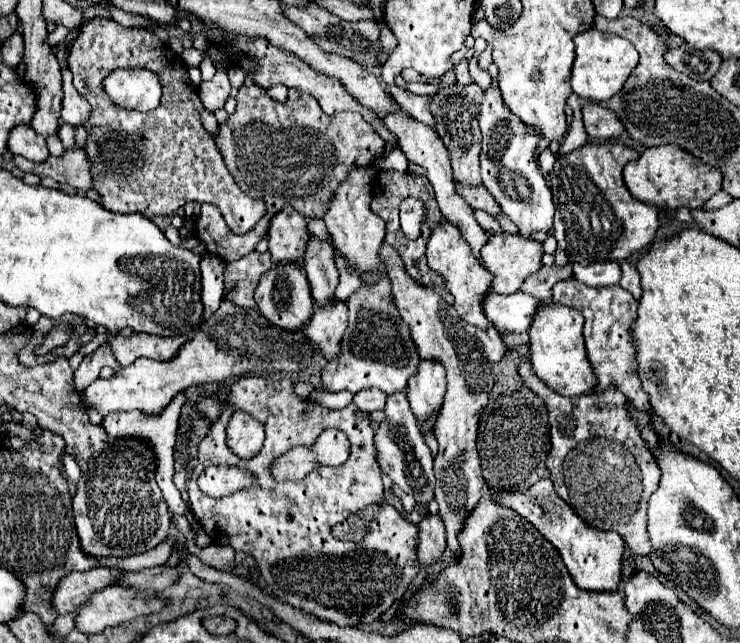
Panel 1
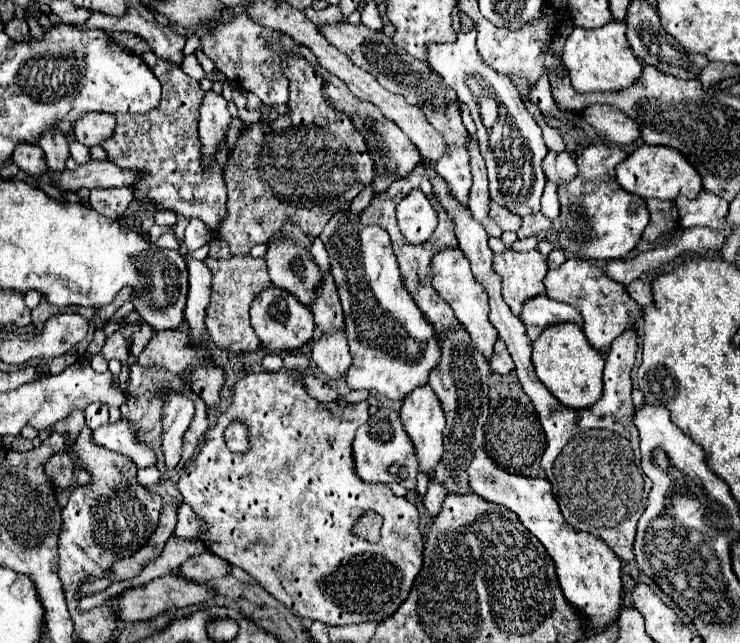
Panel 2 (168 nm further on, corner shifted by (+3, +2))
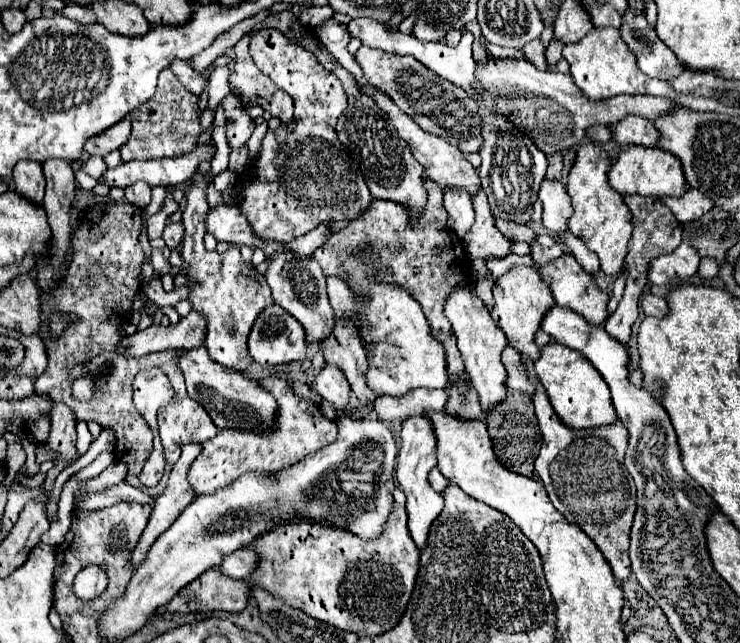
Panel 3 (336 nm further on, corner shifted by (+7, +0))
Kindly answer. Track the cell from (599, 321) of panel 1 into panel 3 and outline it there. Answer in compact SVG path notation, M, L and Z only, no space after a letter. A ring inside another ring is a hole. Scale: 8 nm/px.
M563 254L555 262L549 262L549 266L543 266L541 268L541 278L549 284L557 306L571 308L573 312L581 314L593 326L603 326L605 320L609 318L609 312L607 312L609 296L597 288L595 280L593 280L593 274L585 272L581 268L581 264L575 260L573 254Z

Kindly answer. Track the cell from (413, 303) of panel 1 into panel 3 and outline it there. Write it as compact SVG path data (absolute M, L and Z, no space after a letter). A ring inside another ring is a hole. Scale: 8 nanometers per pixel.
M467 374L457 382L451 380L445 386L445 392L449 394L449 400L445 404L445 412L449 416L457 416L461 420L483 420L485 418L479 398L477 398L477 390L473 388Z

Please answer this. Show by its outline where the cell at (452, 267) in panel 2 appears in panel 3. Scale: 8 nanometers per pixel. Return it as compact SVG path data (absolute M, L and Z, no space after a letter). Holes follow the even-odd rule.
M459 284L445 300L445 316L449 318L453 332L457 336L457 346L465 362L465 370L479 392L483 412L493 408L505 398L505 366L501 364L501 350L507 346L503 330L493 322L489 310L483 306L473 290L473 284Z

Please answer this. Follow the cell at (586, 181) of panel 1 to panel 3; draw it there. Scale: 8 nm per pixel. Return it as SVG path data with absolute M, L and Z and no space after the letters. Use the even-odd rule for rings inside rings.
M581 144L577 158L569 172L567 192L573 204L573 216L569 218L569 230L585 242L585 246L599 256L601 270L609 276L615 276L623 270L623 260L627 256L627 244L633 234L633 216L623 196L617 194L607 184L607 172L613 164L613 158L595 144Z

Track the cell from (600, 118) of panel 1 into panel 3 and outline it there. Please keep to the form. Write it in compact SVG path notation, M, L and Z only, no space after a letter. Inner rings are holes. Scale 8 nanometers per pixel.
M627 116L617 124L609 126L611 130L611 140L617 142L619 146L631 146L631 144L641 144L641 146L655 146L657 144L657 130L651 124L651 120L637 118L637 116Z

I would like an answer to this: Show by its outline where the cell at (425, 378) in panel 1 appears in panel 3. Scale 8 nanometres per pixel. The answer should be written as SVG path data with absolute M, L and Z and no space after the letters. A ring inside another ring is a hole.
M413 416L407 418L401 424L401 448L399 448L399 456L397 456L397 468L395 468L395 478L399 480L405 496L407 496L407 516L409 516L409 532L413 542L423 548L425 540L427 540L427 532L431 522L441 514L443 510L443 496L437 494L429 482L427 476L429 472L437 466L437 438L433 432L433 422L427 416Z

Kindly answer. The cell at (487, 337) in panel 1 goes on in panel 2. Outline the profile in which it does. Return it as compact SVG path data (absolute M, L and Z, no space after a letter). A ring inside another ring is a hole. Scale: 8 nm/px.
M497 340L497 344L495 344L495 354L491 358L491 370L497 372L497 374L513 372L513 360L509 356L507 346L501 340Z

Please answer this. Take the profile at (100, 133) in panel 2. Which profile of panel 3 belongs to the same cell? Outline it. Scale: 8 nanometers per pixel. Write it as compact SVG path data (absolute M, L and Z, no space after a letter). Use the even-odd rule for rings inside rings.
M127 116L125 120L113 124L109 130L89 138L85 142L85 152L105 156L105 154L121 148L125 144L125 140L129 138L129 134L131 134L131 122L129 122L129 116Z

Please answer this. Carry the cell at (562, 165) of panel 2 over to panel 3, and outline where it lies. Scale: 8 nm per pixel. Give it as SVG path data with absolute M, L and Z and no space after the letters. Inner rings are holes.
M543 180L539 188L539 200L543 204L543 226L553 234L567 230L567 220L573 214L571 198L563 180Z

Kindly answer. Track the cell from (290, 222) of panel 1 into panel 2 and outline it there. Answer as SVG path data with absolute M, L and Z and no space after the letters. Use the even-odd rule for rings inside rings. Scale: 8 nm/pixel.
M287 224L283 228L283 232L279 232L267 250L267 268L269 268L269 276L273 286L291 292L301 304L305 304L307 308L313 304L313 300L317 298L317 284L321 284L321 270L315 264L315 260L309 254L311 250L311 240L295 226L295 224Z

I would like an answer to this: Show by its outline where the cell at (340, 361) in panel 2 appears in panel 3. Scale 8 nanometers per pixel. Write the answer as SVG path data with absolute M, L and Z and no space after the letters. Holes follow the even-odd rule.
M325 364L325 368L315 378L315 390L321 398L331 402L337 410L343 410L349 402L349 382L339 366Z

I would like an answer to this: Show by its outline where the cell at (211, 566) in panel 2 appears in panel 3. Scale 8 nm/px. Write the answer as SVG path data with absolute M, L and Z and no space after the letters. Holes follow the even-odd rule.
M237 550L229 556L223 558L223 562L217 566L217 570L229 578L235 578L235 580L245 580L249 578L251 570L255 568L255 554L251 550Z

